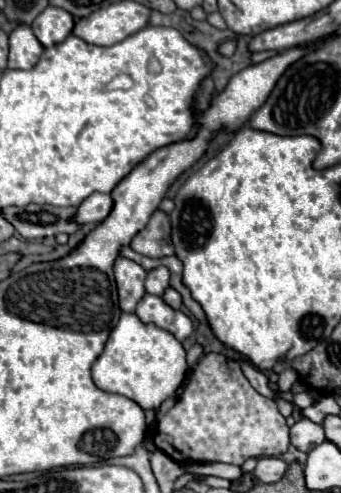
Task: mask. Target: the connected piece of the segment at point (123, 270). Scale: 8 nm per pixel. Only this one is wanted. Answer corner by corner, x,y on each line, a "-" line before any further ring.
119,257
115,261
115,281
119,291
119,305
125,313
133,313
137,301
145,297
145,277
147,271
131,259

